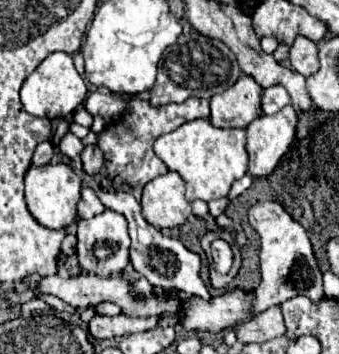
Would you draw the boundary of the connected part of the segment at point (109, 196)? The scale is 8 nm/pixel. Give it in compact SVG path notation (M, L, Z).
M95 186L95 194L97 198L103 202L105 208L119 212L125 216L127 224L129 224L129 236L131 236L131 248L129 248L129 260L133 264L133 268L147 278L153 286L171 286L171 288L179 288L185 294L193 294L199 298L209 298L209 290L205 288L203 280L199 278L199 268L201 268L201 258L193 252L189 252L179 240L163 236L161 228L149 224L143 216L141 216L141 204L137 202L137 198L123 190L123 188L111 188L111 190L103 190L101 186Z

